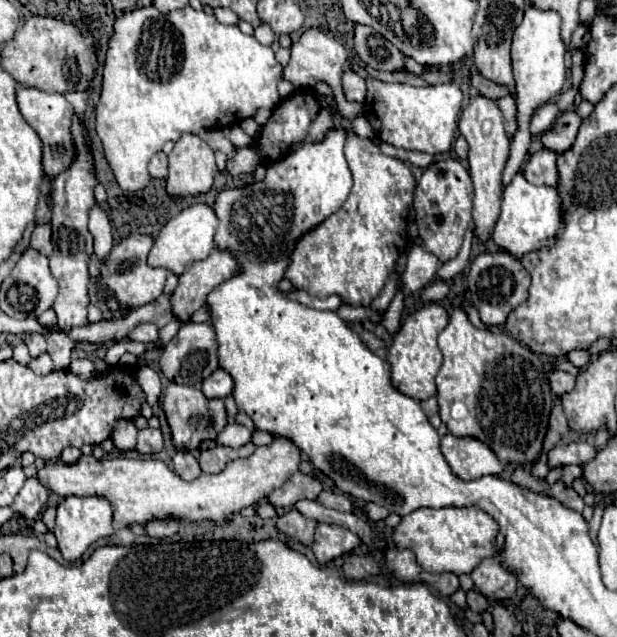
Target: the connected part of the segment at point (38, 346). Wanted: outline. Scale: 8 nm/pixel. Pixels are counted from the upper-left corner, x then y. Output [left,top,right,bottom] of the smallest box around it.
[28,333,46,359]

